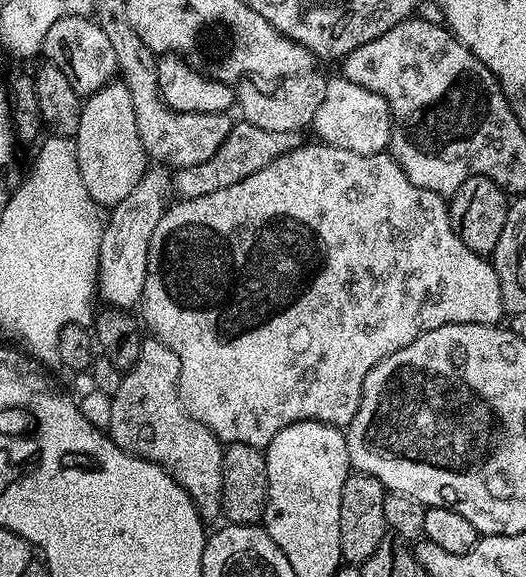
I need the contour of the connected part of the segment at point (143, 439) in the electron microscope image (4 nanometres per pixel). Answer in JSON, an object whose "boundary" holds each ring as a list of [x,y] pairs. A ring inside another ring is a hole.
{"boundary":[[[147,337],[140,342],[139,356],[131,366],[131,370],[120,378],[117,393],[111,396],[111,422],[109,438],[122,451],[135,455],[139,459],[147,459],[155,463],[179,486],[191,499],[192,506],[200,519],[210,521],[219,519],[221,515],[221,481],[223,480],[224,444],[215,438],[215,434],[202,427],[197,420],[187,416],[179,397],[179,362],[177,353],[173,353],[154,337]]]}

